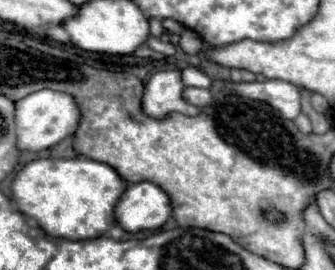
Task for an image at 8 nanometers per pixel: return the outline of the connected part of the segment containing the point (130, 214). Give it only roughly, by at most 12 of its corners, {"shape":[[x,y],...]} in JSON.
{"shape":[[152,182],[128,184],[116,206],[124,230],[158,230],[170,196]]}

